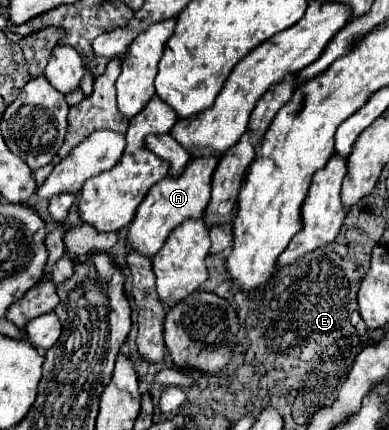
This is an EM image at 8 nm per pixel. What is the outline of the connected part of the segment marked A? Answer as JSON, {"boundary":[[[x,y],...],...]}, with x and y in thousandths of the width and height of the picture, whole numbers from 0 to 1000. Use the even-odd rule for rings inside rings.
{"boundary":[[[519,365],[494,370],[468,407],[458,412],[422,412],[406,430],[391,430],[370,467],[360,472],[350,505],[334,523],[329,537],[329,570],[360,584],[365,593],[375,588],[380,598],[401,593],[411,574],[422,570],[427,551],[447,528],[458,528],[478,509],[514,509],[524,500],[524,486],[540,467],[540,426],[545,426],[545,402],[555,393],[560,374],[519,374]]]}

